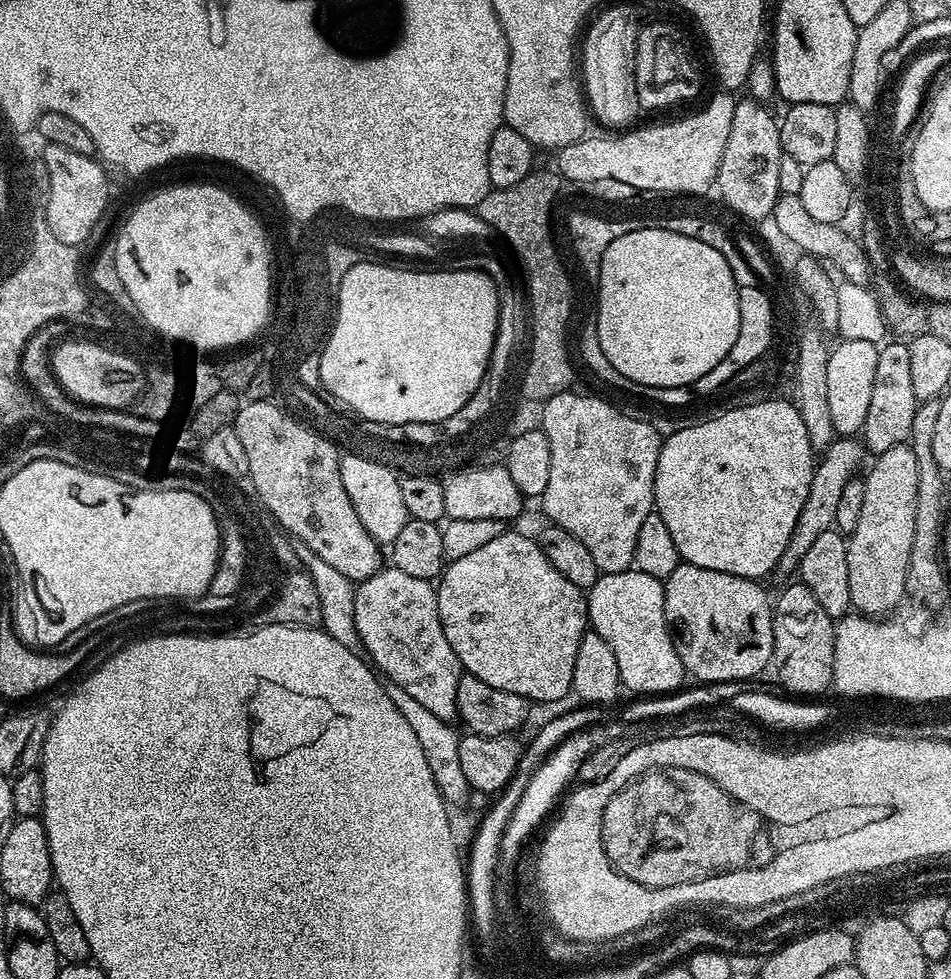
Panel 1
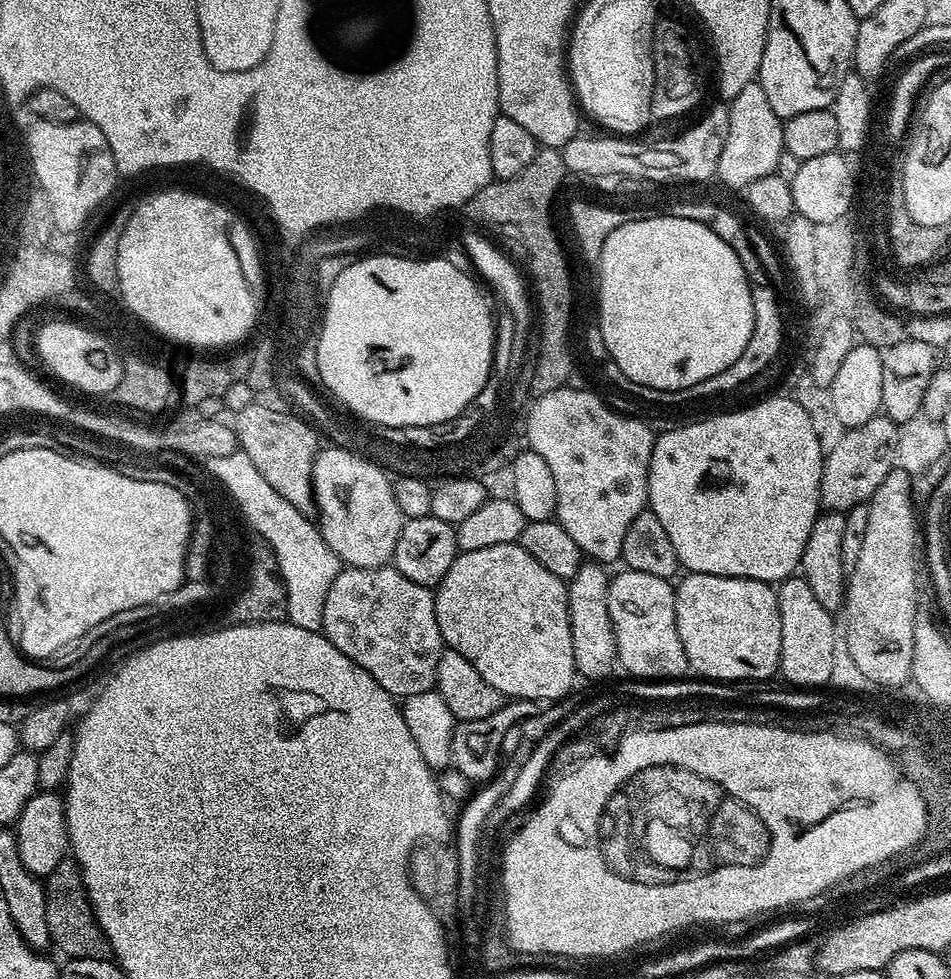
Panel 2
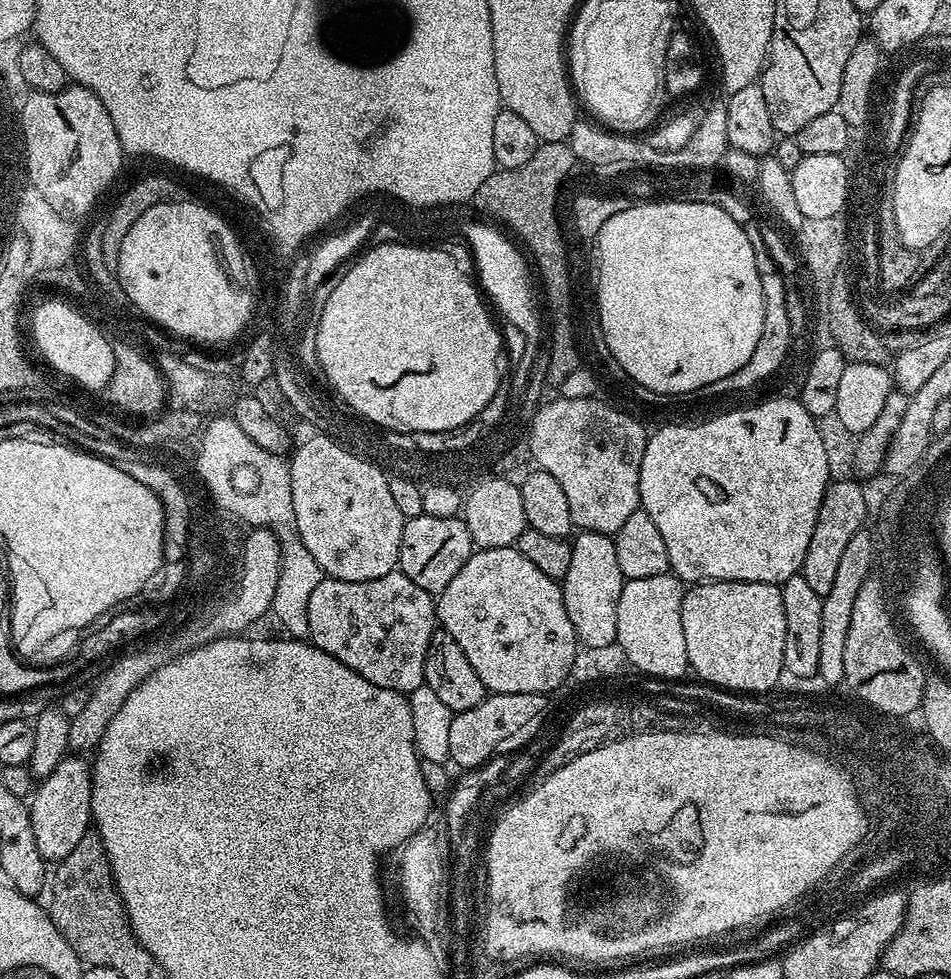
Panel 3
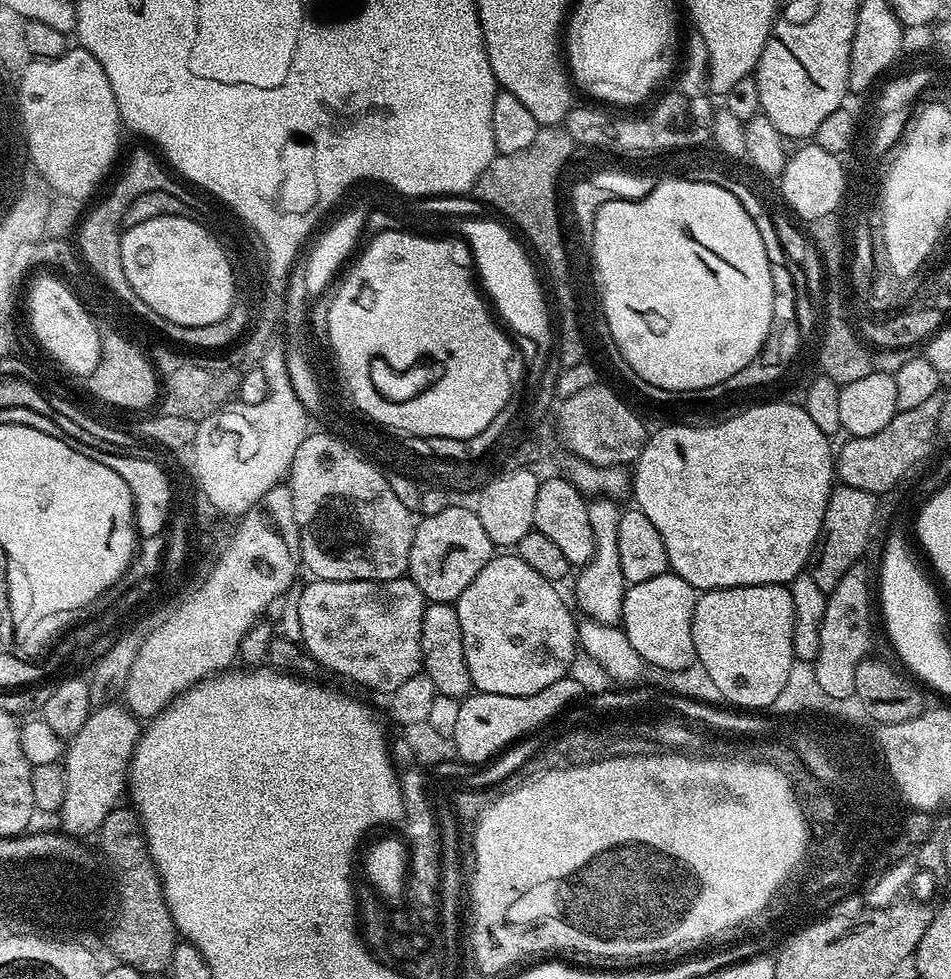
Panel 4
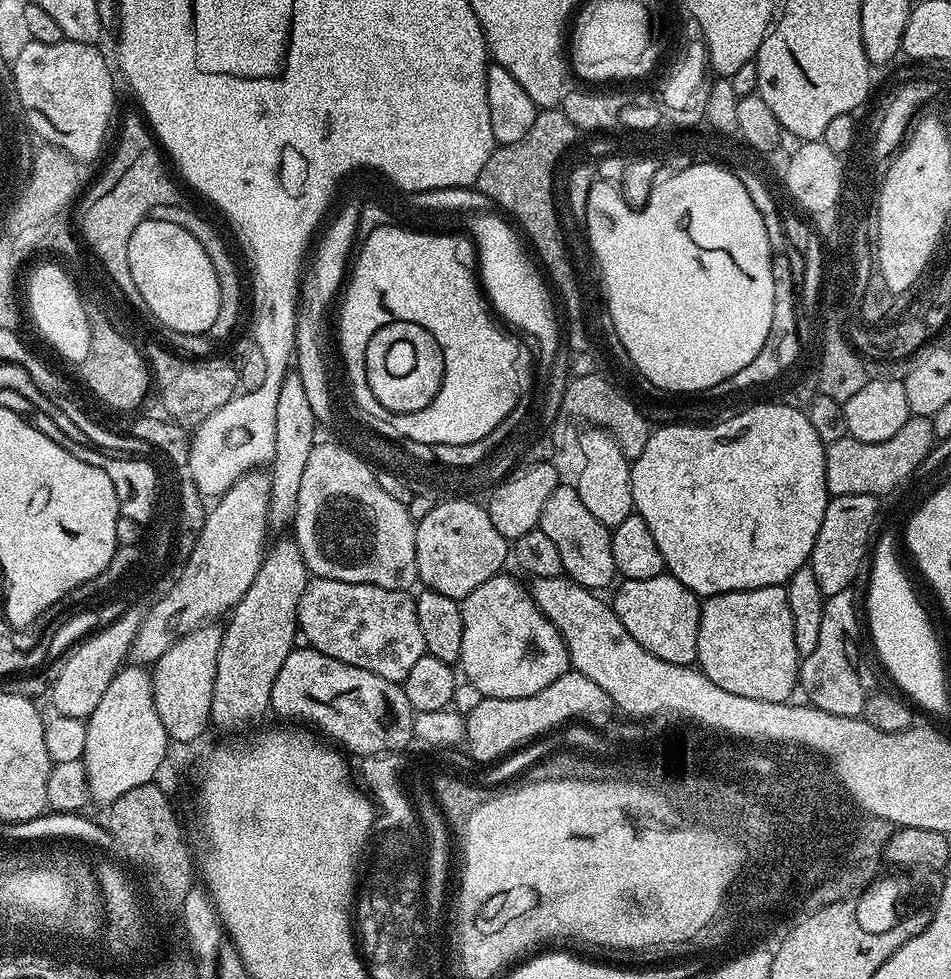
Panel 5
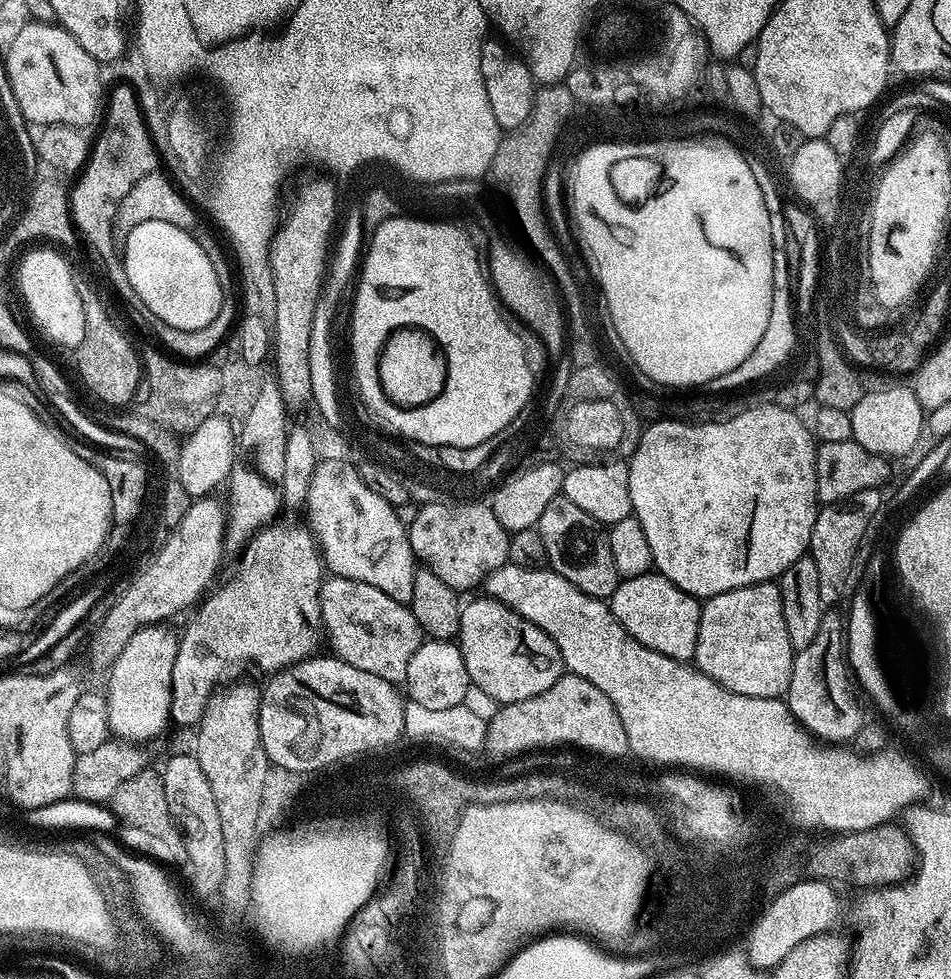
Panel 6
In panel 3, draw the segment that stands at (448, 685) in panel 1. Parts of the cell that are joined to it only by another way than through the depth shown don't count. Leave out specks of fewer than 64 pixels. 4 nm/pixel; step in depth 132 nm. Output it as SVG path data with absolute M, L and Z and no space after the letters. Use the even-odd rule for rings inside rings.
M399 570L366 582L322 578L318 586L314 586L314 594L310 594L307 635L310 643L318 650L338 658L338 662L350 666L350 670L362 674L366 682L374 682L374 686L382 686L389 692L407 694L424 684L424 663L428 657L430 638L436 631L438 621L433 593L410 582L410 578Z

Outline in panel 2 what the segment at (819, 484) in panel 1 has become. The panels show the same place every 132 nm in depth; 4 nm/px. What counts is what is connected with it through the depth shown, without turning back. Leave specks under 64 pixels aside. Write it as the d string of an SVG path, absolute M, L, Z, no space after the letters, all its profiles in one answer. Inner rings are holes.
M878 414L862 426L847 429L838 446L824 457L820 483L820 507L829 512L847 514L859 504L867 504L882 486L886 474L895 469L894 448L898 445L899 427L890 417Z

